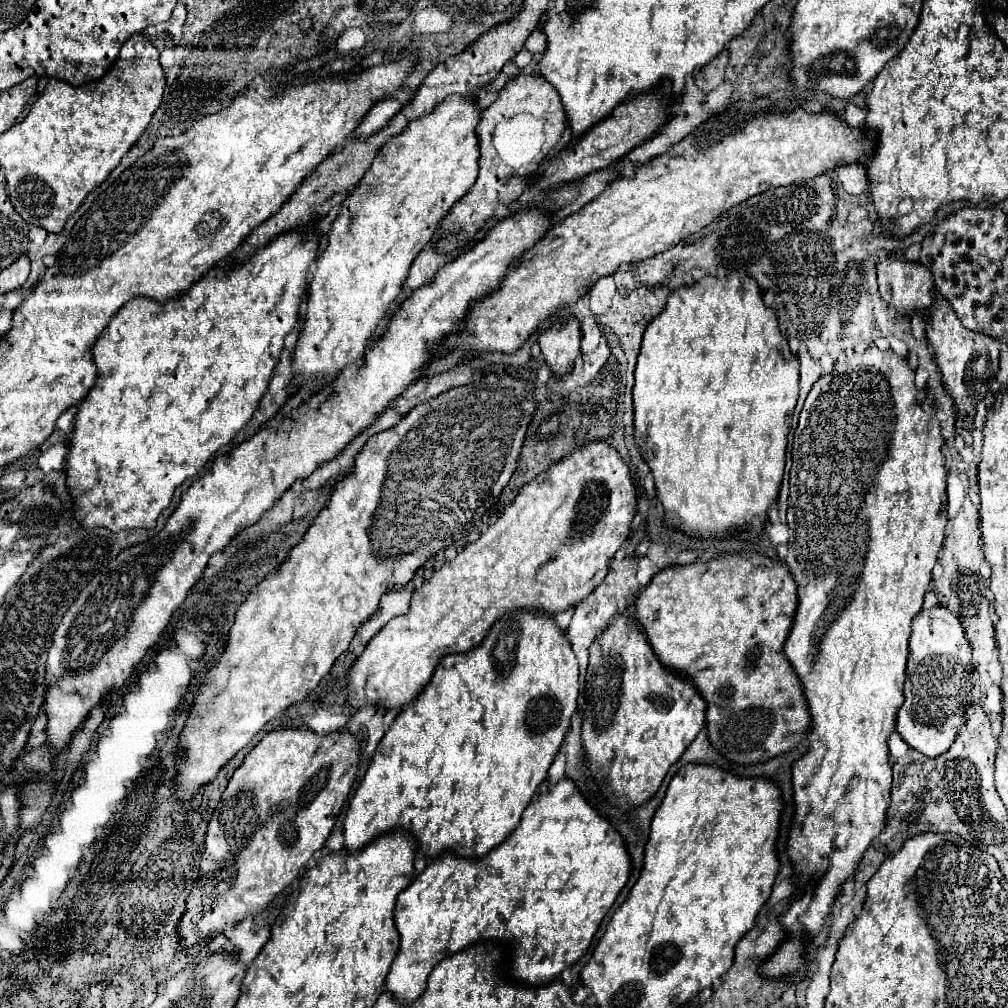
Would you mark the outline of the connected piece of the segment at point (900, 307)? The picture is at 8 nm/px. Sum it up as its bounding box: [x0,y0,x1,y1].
[876,255,932,315]

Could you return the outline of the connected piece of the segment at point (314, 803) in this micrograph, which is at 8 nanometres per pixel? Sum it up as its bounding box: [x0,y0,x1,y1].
[180,727,360,947]

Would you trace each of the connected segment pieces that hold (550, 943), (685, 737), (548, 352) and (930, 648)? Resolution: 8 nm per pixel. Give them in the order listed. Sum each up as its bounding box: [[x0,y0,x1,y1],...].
[[386,777,632,1005],[582,613,706,811],[538,317,580,375],[896,607,972,757]]

